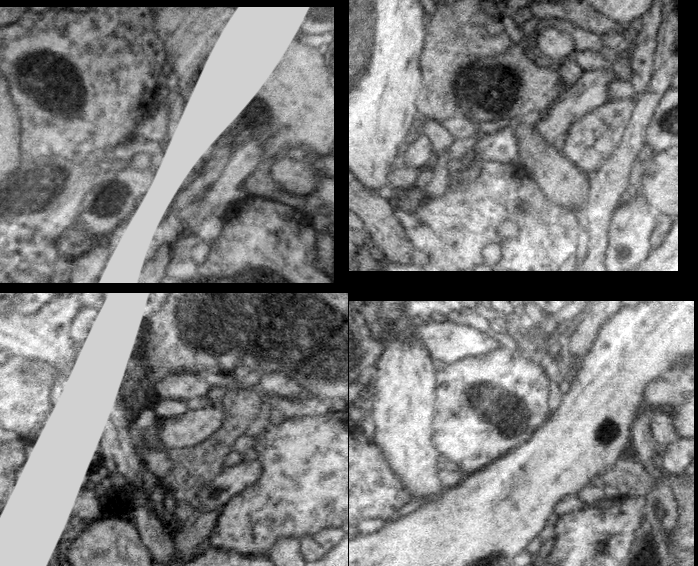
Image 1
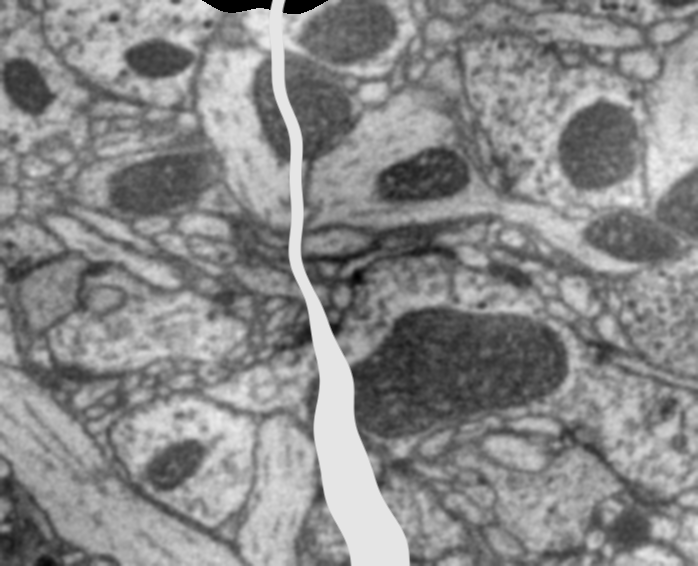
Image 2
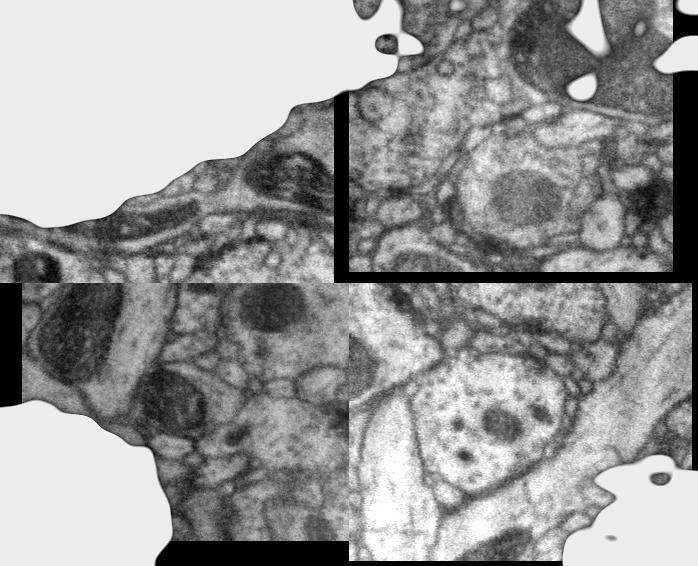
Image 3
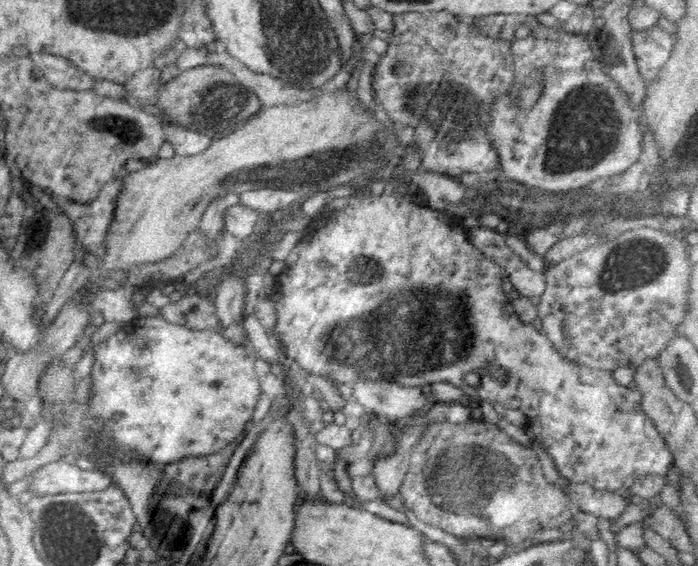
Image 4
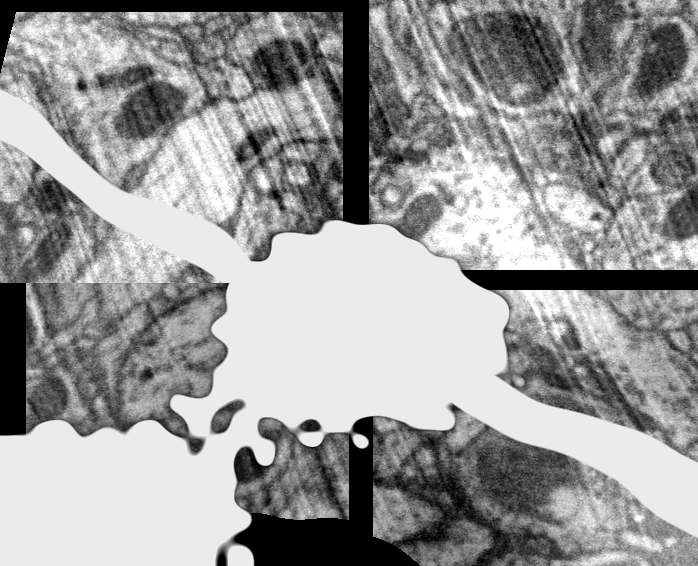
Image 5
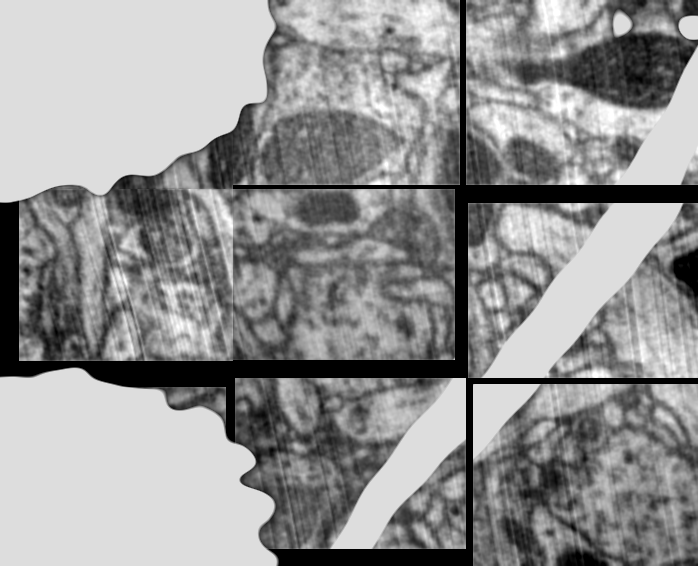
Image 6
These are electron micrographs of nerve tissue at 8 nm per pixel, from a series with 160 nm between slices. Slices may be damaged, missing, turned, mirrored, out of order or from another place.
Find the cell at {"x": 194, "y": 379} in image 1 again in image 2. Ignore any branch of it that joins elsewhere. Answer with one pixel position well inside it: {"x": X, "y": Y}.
{"x": 528, "y": 425}

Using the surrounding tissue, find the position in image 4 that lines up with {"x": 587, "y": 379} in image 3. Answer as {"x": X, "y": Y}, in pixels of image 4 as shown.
{"x": 87, "y": 334}

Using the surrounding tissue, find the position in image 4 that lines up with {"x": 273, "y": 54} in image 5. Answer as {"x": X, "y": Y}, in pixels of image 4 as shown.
{"x": 225, "y": 101}

